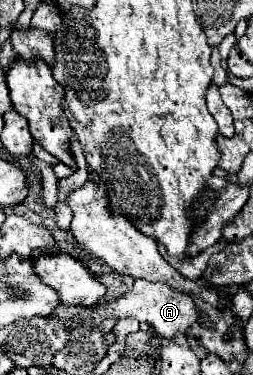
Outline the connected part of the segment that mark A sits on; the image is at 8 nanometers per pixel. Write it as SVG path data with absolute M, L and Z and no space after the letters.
M136 279L132 289L124 295L120 295L118 299L114 299L112 303L104 303L104 305L92 305L92 307L82 307L82 305L64 305L60 303L54 313L52 313L60 323L62 327L66 327L68 331L72 331L76 325L70 321L70 317L80 317L84 319L90 327L98 327L104 319L112 317L112 319L124 319L124 317L134 317L138 321L148 321L154 331L158 331L160 335L164 337L172 337L176 333L188 333L190 331L190 325L196 323L198 319L198 309L194 305L194 301L190 299L190 295L184 295L180 291L174 291L172 287L168 287L166 283L152 283L152 281L146 281L146 279Z

